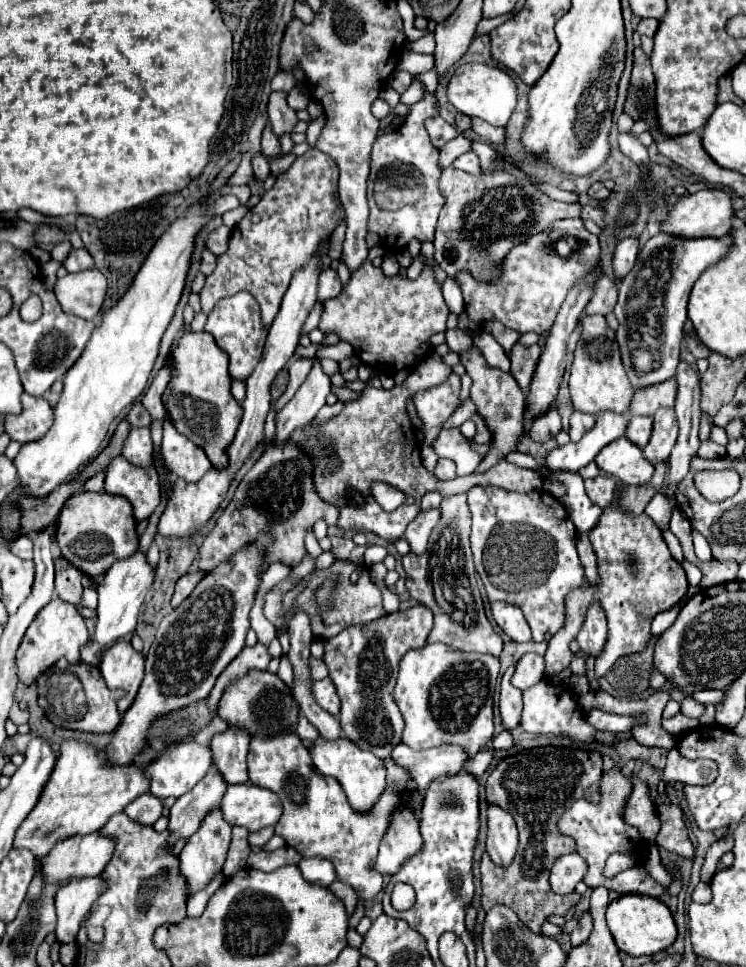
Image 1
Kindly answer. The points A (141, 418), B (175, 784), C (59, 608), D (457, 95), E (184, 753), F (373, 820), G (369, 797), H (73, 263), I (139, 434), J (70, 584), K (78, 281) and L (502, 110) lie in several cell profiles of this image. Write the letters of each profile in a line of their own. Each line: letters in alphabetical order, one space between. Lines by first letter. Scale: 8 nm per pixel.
A
B E
C
D L
F
G
H
I
J
K

